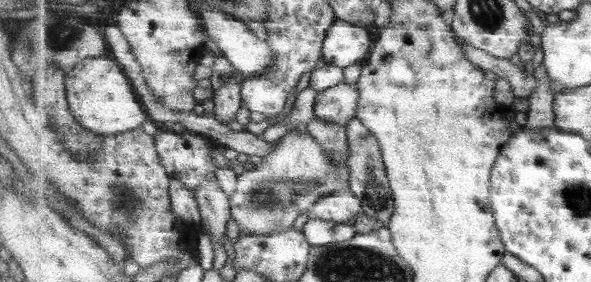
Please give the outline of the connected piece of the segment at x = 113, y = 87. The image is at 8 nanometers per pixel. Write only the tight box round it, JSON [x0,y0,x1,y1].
[67,55,150,136]

